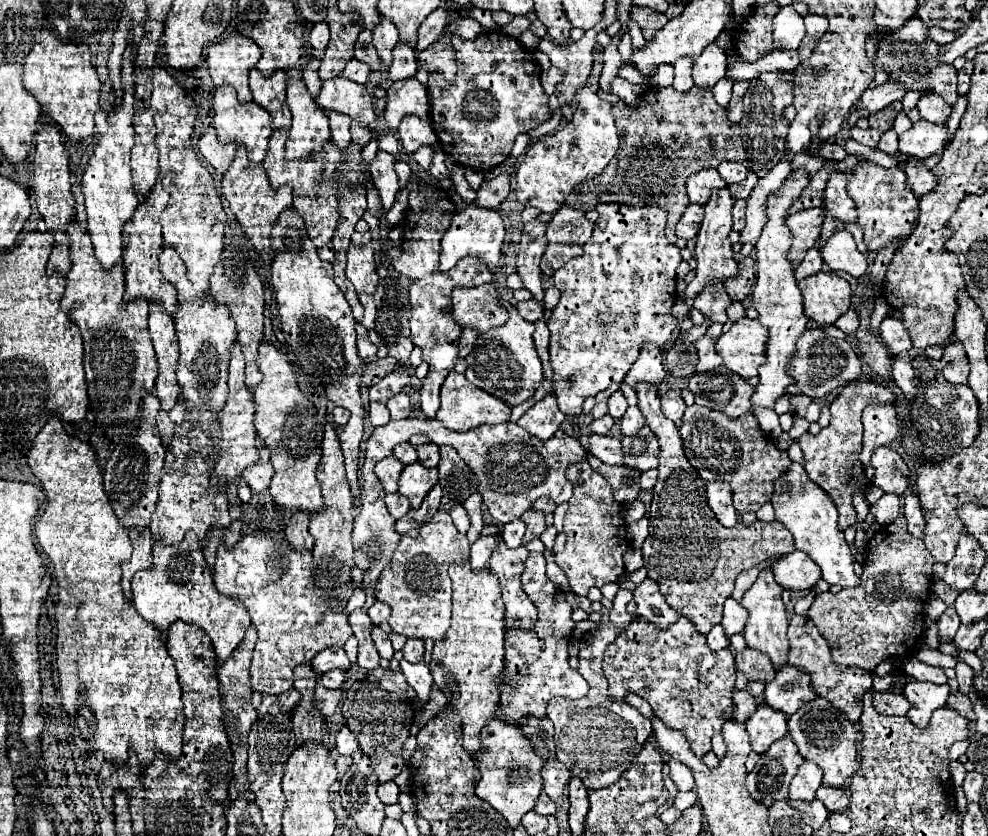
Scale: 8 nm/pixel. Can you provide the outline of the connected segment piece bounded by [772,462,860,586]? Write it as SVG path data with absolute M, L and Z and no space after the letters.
M792 462L792 466L774 482L772 506L776 510L776 520L782 522L794 536L796 550L806 552L822 570L822 578L826 582L836 582L840 586L858 586L860 578L854 574L852 552L844 540L844 534L838 530L838 512L836 504L828 498L828 494L818 488L802 464Z

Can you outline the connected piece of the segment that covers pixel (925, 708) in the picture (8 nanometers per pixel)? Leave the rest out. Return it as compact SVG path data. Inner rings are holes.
M910 680L904 686L904 696L910 702L908 718L918 728L924 728L930 722L930 716L934 710L946 706L950 688L948 684L932 684L932 682L918 682Z

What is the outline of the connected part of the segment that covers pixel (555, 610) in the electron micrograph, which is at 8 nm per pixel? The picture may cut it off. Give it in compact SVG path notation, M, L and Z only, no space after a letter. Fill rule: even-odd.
M530 552L524 572L522 588L528 598L538 608L538 620L530 632L518 628L506 632L506 668L502 672L500 684L500 710L506 714L504 722L518 724L526 716L546 716L546 704L556 698L584 698L588 694L586 680L568 666L568 640L572 638L574 622L570 618L570 604L564 600L564 594L548 580L546 560L538 552Z

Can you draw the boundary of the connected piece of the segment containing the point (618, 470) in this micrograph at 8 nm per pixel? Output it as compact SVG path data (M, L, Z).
M588 456L588 464L608 480L608 484L612 486L612 492L614 492L614 500L618 500L622 504L622 502L632 502L638 498L638 492L640 492L638 476L640 476L640 472L626 468L626 466L602 464L594 456Z

